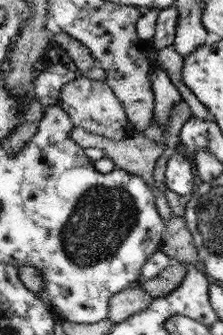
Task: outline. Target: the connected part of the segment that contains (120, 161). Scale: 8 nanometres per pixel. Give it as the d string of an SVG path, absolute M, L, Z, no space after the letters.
M83 128L78 130L74 129L72 131L72 137L75 138L78 144L85 149L90 147L103 149L103 151L107 153L107 158L111 158L115 162L115 167L135 173L135 175L139 175L139 178L145 179L146 183L150 185L150 189L153 191L156 209L159 211L160 217L164 220L164 223L166 223L172 217L172 211L170 210L164 192L162 189L157 187L157 181L155 181L153 177L153 168L155 167L155 162L157 159L159 159L159 156L163 153L166 146L165 137L163 137L161 141L157 141L157 143L155 143L155 141L147 139L142 132L136 131L125 139L115 141L105 138L105 136L101 134L91 133Z

